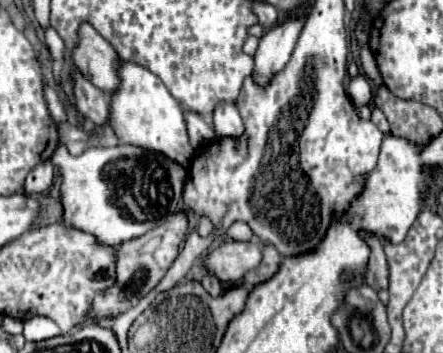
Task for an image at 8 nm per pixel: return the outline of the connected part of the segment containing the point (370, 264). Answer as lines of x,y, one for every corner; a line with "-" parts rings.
361,232
361,238
367,242
367,246
371,248
371,256
367,260
367,268
365,268
365,282
375,288
387,288
387,278
389,278
389,266
385,260
385,252
381,246
381,240
375,234
369,232

